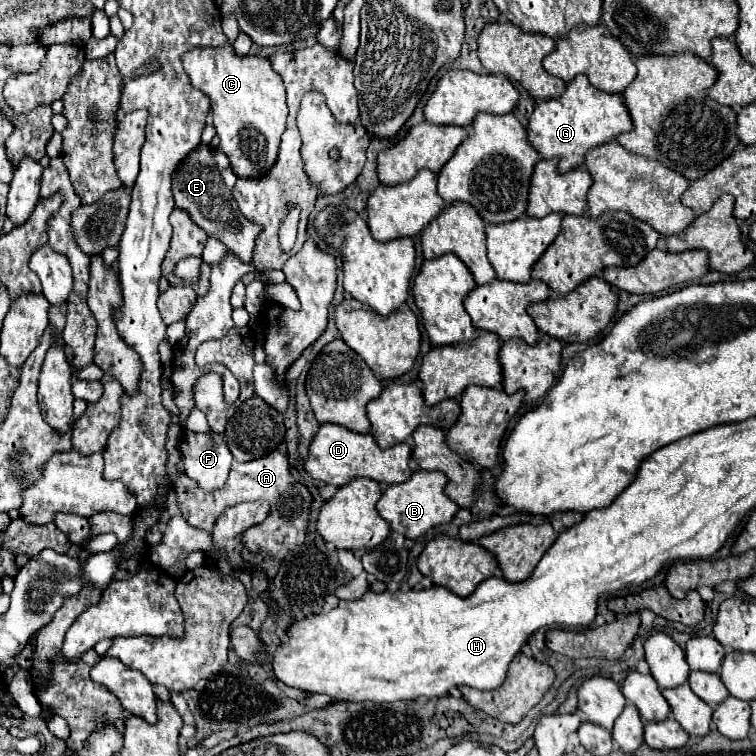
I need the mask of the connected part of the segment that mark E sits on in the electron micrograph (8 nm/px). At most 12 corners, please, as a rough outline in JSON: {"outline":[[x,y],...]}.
{"outline":[[209,146],[173,174],[175,208],[251,260],[259,226],[239,212]]}

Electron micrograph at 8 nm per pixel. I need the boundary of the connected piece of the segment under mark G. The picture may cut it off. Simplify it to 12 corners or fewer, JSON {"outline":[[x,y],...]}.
{"outline":[[579,74],[539,102],[527,142],[557,170],[631,130],[619,94]]}

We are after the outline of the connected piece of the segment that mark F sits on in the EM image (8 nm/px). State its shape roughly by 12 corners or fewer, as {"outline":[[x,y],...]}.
{"outline":[[183,432],[185,474],[223,488],[233,462],[223,434]]}

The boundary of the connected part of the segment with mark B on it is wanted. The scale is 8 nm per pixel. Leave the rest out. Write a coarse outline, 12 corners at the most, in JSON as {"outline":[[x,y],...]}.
{"outline":[[415,470],[375,504],[393,532],[419,538],[451,522],[443,474]]}

